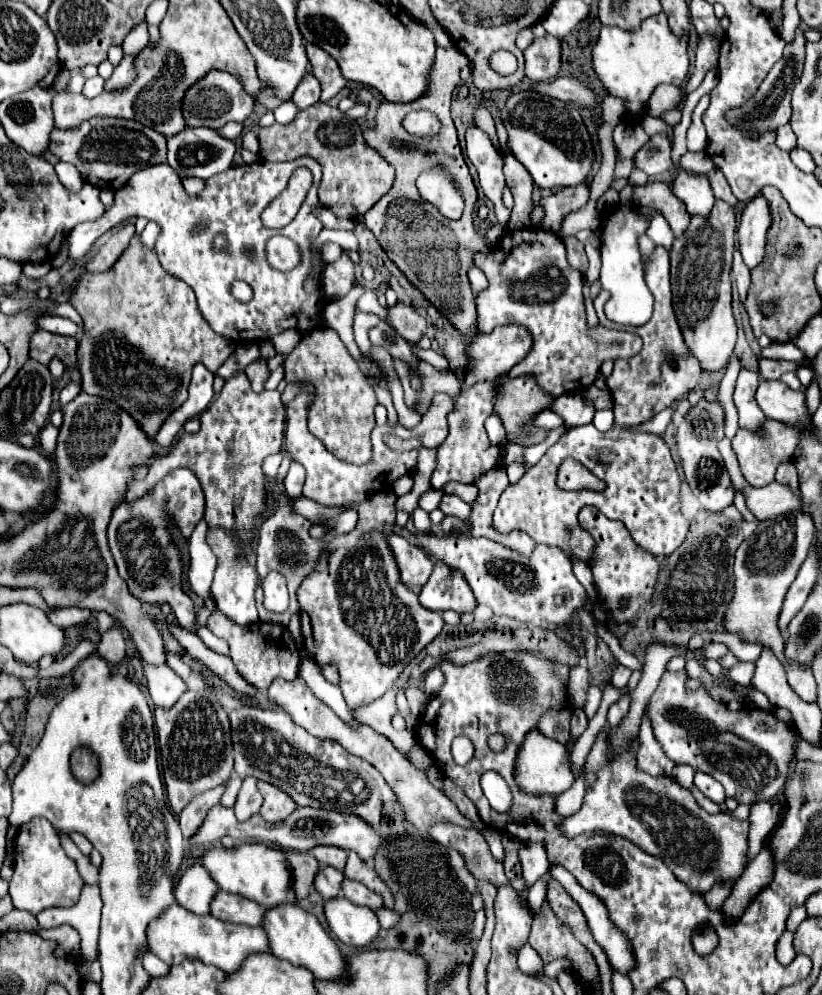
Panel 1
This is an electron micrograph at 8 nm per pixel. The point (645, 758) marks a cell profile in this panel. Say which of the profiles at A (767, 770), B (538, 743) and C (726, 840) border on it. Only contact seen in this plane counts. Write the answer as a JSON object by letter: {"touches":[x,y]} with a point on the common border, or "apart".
{"A":{"touches":[657,740]},"B":"apart","C":{"touches":[646,771]}}

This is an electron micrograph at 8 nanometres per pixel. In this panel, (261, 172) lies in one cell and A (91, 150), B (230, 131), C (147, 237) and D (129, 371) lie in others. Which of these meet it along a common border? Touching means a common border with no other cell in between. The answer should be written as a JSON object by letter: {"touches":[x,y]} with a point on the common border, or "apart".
{"A":{"touches":[138,171]},"B":"apart","C":{"touches":[160,230]},"D":{"touches":[195,298]}}

